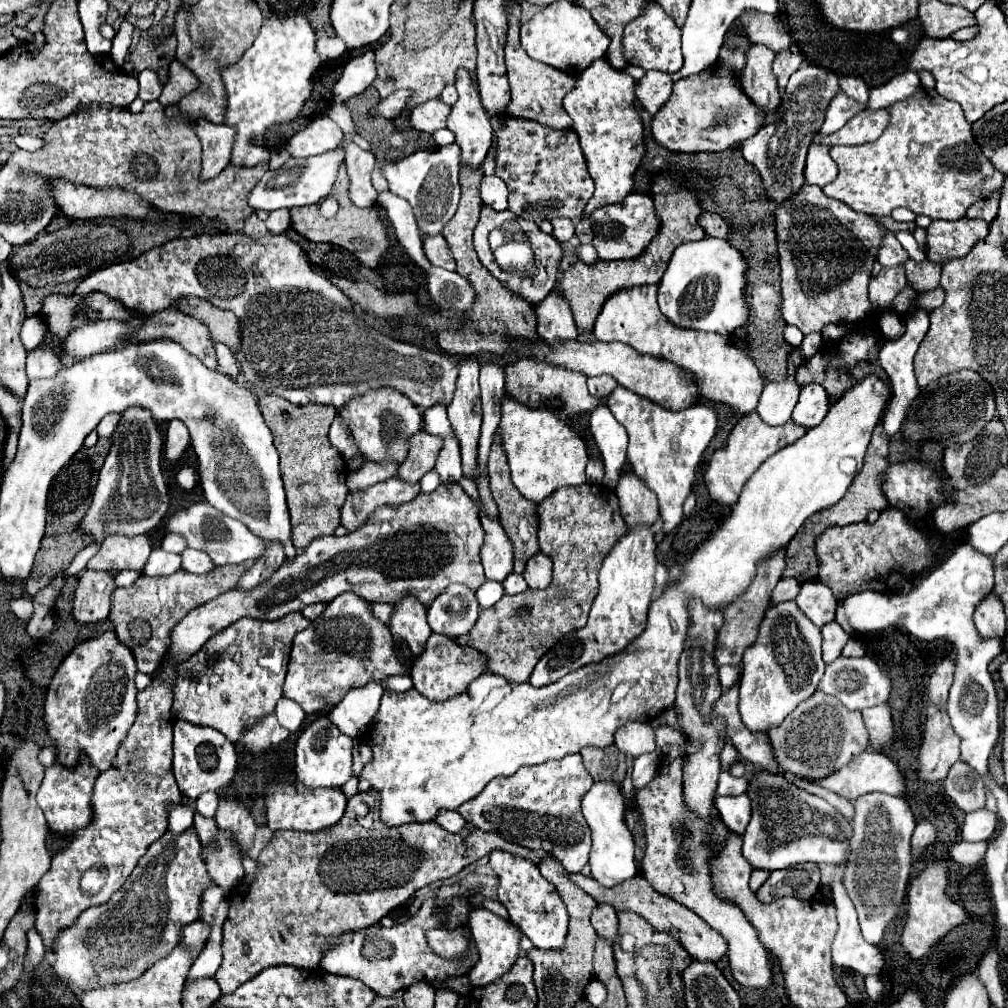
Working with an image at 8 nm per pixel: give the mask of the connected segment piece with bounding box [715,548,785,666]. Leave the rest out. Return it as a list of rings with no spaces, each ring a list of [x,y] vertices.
[[[779,548],[777,552],[773,552],[769,558],[761,560],[757,564],[757,574],[753,578],[753,582],[749,584],[749,588],[723,610],[725,622],[721,626],[721,630],[717,632],[717,642],[715,642],[715,664],[717,666],[725,666],[725,664],[741,664],[743,652],[755,642],[757,638],[757,628],[765,616],[765,610],[769,608],[769,598],[771,592],[775,588],[775,584],[781,580],[783,576],[783,568],[785,568],[785,548]]]

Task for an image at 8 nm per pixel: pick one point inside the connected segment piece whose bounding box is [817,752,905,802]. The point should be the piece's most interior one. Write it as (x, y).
(871, 771)

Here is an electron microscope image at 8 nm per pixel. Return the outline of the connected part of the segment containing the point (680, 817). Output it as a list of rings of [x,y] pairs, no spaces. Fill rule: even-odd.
[[[673,758],[671,764],[659,764],[653,780],[645,788],[635,790],[635,804],[643,818],[647,840],[641,874],[657,888],[657,892],[699,914],[699,918],[725,938],[729,946],[729,966],[739,984],[749,988],[767,988],[771,984],[769,956],[759,942],[753,924],[747,922],[743,910],[735,906],[735,902],[715,896],[713,890],[711,860],[721,850],[729,830],[725,828],[715,804],[711,820],[701,820],[687,810],[687,804],[683,804],[683,762],[683,758]]]

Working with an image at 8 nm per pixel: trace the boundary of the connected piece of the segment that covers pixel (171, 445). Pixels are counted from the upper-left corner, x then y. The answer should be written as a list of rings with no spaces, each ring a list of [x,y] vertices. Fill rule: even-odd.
[[[171,420],[165,434],[165,456],[169,462],[177,462],[189,446],[189,432],[181,420]]]

